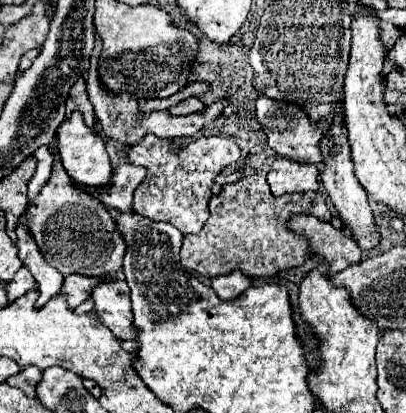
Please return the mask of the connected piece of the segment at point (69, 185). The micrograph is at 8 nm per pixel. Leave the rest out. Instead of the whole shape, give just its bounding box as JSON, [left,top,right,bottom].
[20,145,126,277]

